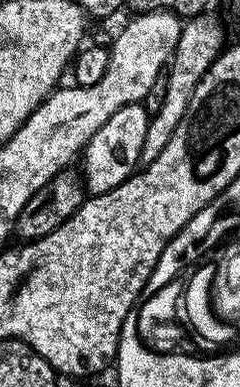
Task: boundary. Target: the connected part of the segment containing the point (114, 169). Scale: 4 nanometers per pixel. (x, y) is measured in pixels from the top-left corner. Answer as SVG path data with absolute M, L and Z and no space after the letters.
M129 103L116 109L116 113L112 113L112 117L108 117L108 121L100 125L100 129L96 129L80 155L80 175L84 180L85 190L90 195L103 195L105 191L116 189L135 174L144 149L144 137L148 134L150 116L142 103Z

